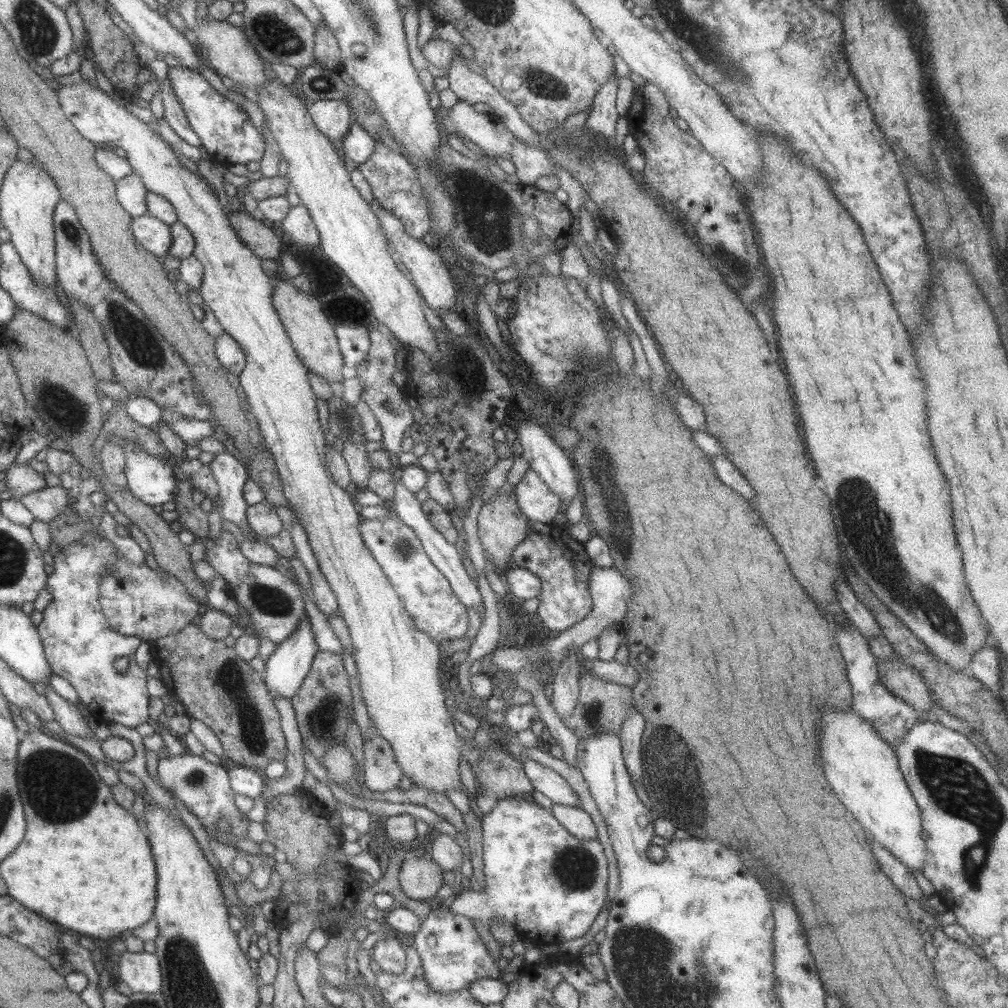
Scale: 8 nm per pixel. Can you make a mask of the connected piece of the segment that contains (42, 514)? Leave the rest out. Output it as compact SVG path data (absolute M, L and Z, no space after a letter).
M57 485L45 486L35 492L20 496L18 500L27 508L34 520L49 523L63 513L63 510L68 506L68 499L65 489Z

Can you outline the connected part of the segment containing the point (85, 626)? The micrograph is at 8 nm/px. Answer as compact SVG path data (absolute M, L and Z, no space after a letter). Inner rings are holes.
M99 531L99 538L83 538L69 546L57 549L54 554L53 572L49 574L45 590L51 594L51 600L43 608L42 620L36 626L37 635L42 640L44 655L53 674L65 678L74 688L78 700L87 706L95 707L109 723L122 724L135 728L143 722L150 722L147 715L147 702L150 696L145 688L145 672L133 662L133 653L142 640L135 636L124 636L115 633L108 627L108 623L99 606L99 587L101 579L107 575L107 568L111 568L113 560L119 558L118 551L109 540ZM129 657L131 662L122 673L118 673L113 666L115 658Z

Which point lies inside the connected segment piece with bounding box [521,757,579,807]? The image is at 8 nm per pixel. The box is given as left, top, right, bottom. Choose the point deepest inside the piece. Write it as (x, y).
(549, 783)

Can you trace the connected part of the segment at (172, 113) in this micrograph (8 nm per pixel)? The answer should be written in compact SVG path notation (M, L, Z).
M168 80L161 83L161 102L163 102L164 112L162 119L168 124L168 127L177 135L182 138L187 144L197 147L200 145L200 138L193 132L189 126L179 101L171 89Z

